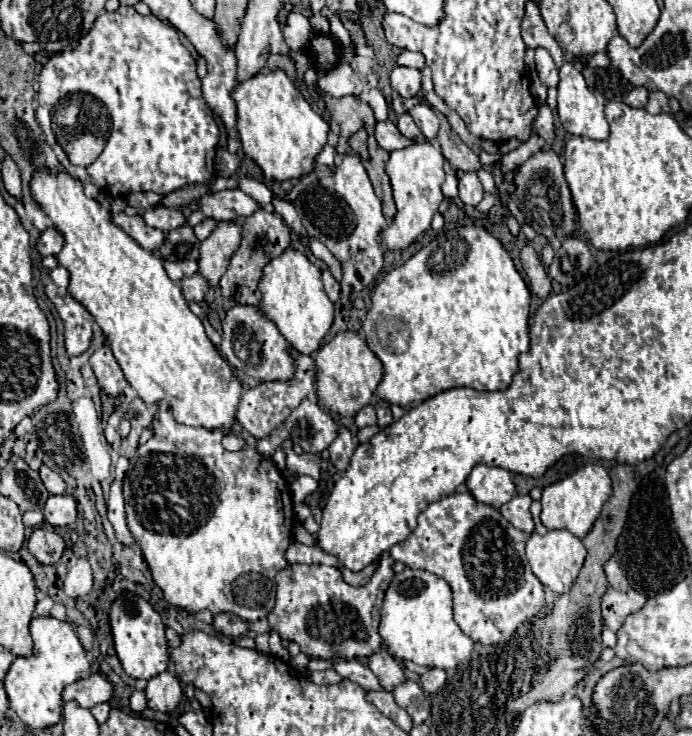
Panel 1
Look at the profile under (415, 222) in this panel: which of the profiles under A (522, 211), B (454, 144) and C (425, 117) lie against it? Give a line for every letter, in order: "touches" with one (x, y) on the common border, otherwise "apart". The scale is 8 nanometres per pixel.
A: apart
B: touches (441, 151)
C: touches (427, 139)

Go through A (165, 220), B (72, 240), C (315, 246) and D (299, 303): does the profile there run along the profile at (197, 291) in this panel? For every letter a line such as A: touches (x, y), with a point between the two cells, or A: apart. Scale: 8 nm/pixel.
A: apart
B: touches (182, 292)
C: apart
D: apart

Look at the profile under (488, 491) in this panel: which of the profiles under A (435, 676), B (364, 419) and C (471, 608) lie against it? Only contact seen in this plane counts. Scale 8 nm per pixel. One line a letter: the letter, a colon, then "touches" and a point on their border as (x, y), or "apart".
A: apart
B: apart
C: touches (482, 502)

